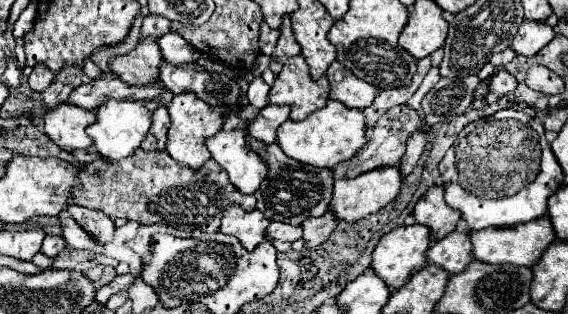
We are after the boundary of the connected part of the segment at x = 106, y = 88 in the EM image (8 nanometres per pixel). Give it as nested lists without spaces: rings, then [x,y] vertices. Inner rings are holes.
[[[105,73],[101,79],[89,81],[79,85],[67,99],[67,103],[83,107],[87,111],[99,109],[107,99],[129,99],[129,101],[149,101],[157,99],[165,87],[163,85],[151,85],[151,87],[131,87],[123,83],[119,77],[111,77],[111,73]]]

